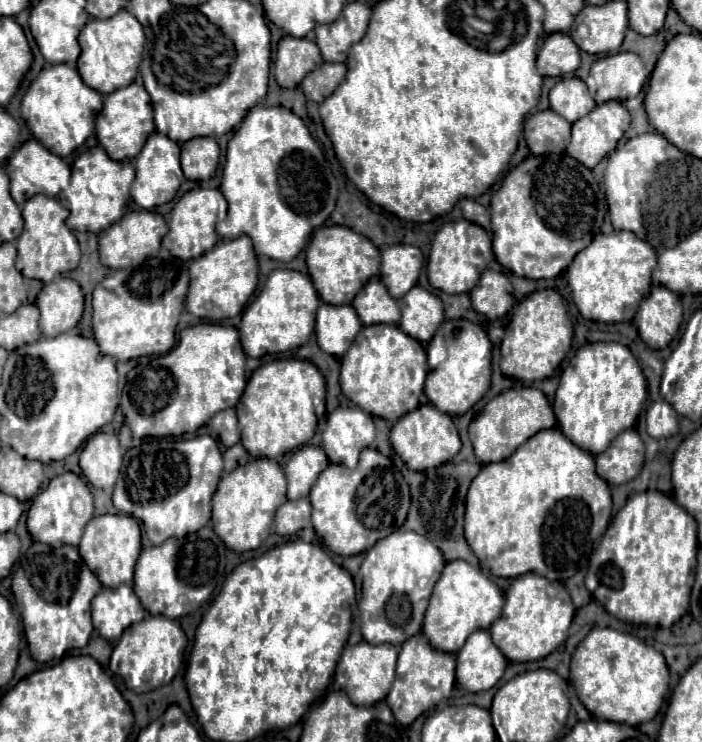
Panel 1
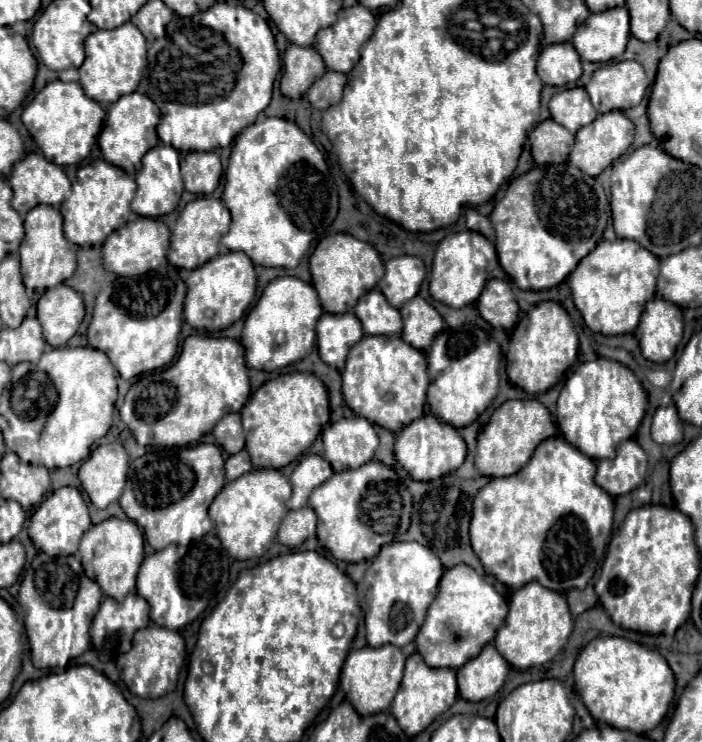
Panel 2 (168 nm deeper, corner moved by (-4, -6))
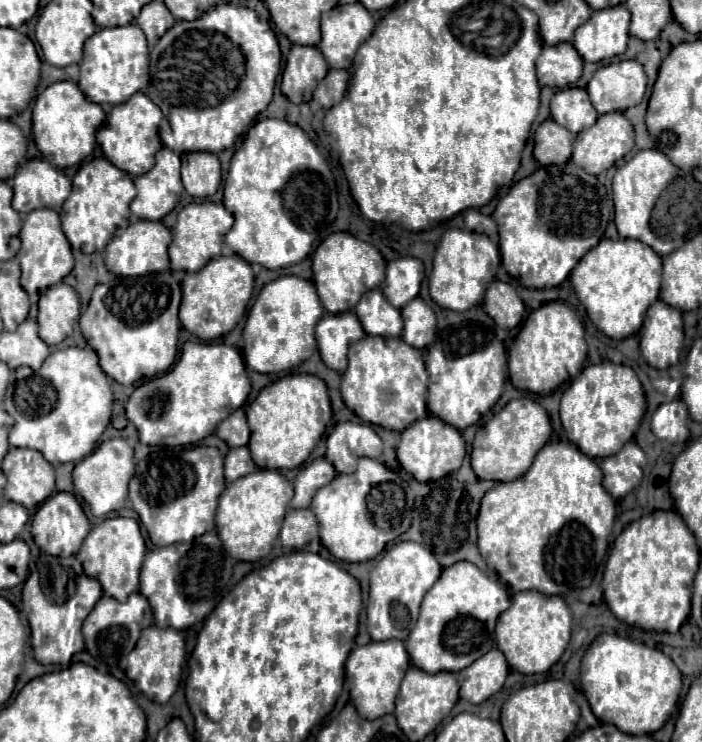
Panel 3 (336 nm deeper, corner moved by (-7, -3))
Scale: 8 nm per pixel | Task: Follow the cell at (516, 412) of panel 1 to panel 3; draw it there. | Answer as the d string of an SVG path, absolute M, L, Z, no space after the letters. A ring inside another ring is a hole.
M531 398L511 400L501 412L493 416L491 422L487 422L475 434L471 466L477 478L493 480L493 482L517 480L531 468L535 454L547 444L547 440L551 438L551 432L553 428L551 428L549 416L541 404L537 404Z

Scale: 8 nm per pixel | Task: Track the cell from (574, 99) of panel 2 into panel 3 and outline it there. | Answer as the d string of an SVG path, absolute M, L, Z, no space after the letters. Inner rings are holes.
M583 88L557 90L551 100L551 118L573 134L595 124L597 116L599 114Z

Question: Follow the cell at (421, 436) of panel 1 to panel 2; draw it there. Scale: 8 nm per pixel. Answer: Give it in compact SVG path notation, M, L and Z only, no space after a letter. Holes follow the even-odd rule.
M424 415L410 425L406 425L396 437L396 461L412 475L416 481L432 481L454 469L458 469L466 459L466 443L458 431L440 421L434 415Z

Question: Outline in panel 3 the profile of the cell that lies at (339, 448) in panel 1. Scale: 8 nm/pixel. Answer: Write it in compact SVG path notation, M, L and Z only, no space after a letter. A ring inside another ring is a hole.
M341 422L328 430L325 458L339 474L351 474L359 458L379 458L383 442L367 424Z

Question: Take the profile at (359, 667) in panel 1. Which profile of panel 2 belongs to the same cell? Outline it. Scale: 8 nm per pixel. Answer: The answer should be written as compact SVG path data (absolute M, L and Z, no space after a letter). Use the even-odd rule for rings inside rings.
M384 645L384 647L364 647L364 649L352 649L348 653L348 659L342 667L341 677L344 688L349 688L346 695L348 701L354 705L354 709L360 715L376 715L390 709L390 703L400 687L402 671L404 671L406 657L398 647Z

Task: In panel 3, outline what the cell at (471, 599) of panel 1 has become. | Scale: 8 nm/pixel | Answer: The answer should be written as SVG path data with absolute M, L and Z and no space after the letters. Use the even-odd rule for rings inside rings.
M471 562L445 568L421 604L421 614L405 642L411 664L427 674L459 672L495 646L495 622L511 606L509 590Z

